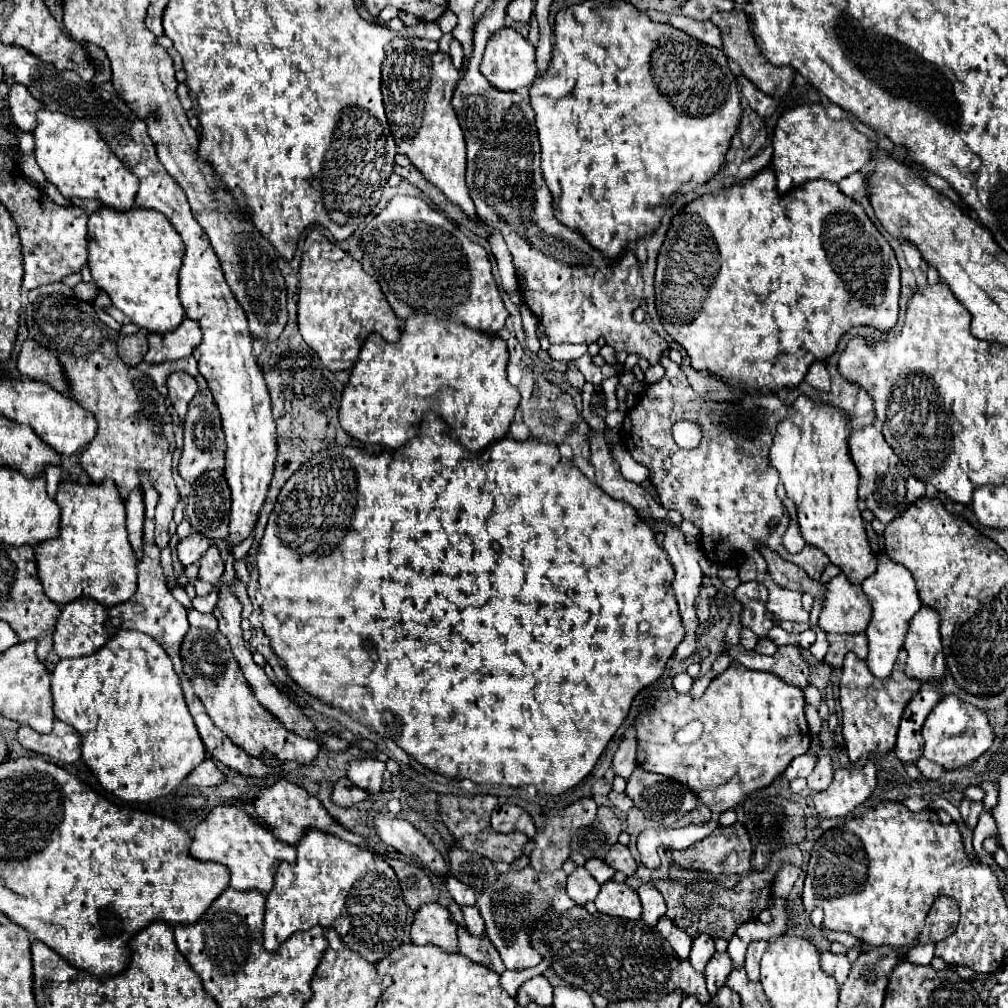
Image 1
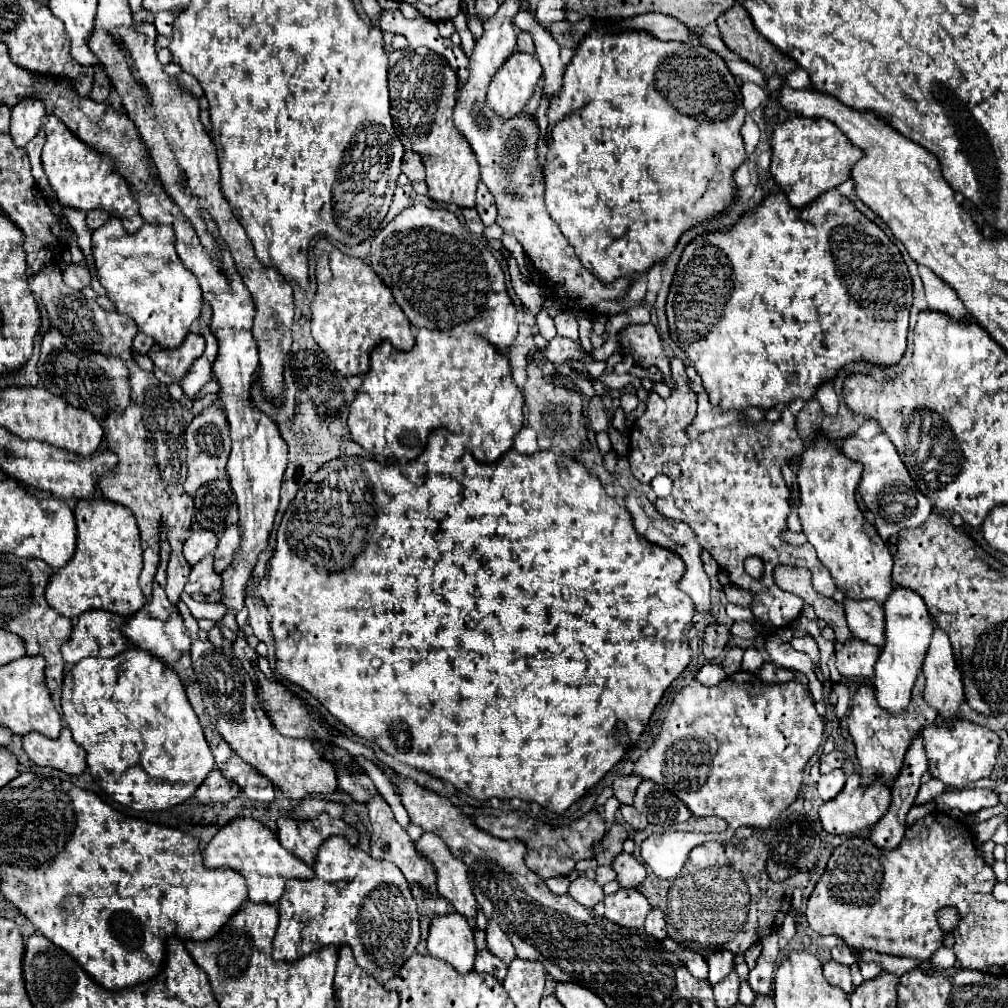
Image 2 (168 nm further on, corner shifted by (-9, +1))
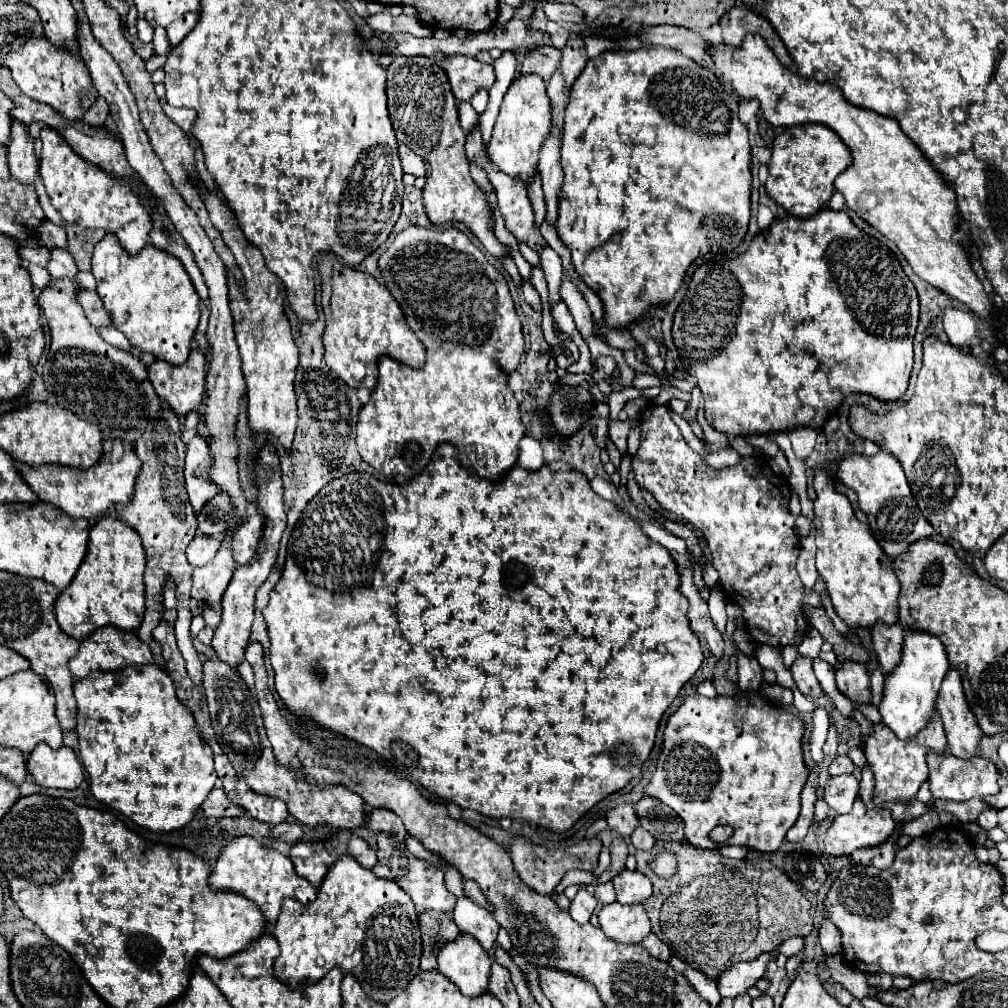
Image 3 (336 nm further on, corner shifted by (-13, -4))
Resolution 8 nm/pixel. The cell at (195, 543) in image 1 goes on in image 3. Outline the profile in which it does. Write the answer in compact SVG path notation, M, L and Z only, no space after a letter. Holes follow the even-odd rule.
M198 535L190 541L190 545L186 547L186 557L188 563L192 567L202 567L206 563L210 563L214 559L214 555L218 553L220 541L214 537L206 537L206 535Z

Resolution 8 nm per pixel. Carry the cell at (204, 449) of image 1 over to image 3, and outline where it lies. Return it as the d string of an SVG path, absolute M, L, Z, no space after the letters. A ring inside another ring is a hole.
M196 435L186 447L186 467L184 467L186 493L196 515L200 513L202 505L206 505L206 501L210 501L210 497L218 493L216 485L208 477L210 465L212 465L212 457L210 457L208 441L206 437Z

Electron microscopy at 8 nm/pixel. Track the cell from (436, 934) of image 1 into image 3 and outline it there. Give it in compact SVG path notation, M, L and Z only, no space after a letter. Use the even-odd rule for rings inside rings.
M462 933L456 941L446 943L438 953L438 971L470 999L486 993L490 965L490 955L466 933Z

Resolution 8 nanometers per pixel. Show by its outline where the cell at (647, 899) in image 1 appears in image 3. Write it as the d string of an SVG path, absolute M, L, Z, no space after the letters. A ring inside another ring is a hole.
M650 933L650 935L642 941L642 947L644 947L654 959L660 959L660 961L668 961L668 959L672 957L670 947L668 947L664 941L660 941L654 933Z

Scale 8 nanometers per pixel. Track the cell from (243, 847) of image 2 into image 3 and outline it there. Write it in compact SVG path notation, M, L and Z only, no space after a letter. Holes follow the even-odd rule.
M236 837L222 851L208 883L214 891L234 891L234 893L244 895L246 899L254 901L262 909L262 913L266 915L268 923L272 923L272 925L278 919L282 899L290 897L300 903L312 903L316 899L316 887L312 887L306 879L296 875L294 865L286 855L278 853L276 849L260 845L252 837Z

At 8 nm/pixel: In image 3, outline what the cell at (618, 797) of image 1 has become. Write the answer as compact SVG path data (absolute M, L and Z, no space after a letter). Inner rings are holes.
M638 827L634 831L634 835L632 835L630 841L632 841L632 845L636 849L642 849L642 851L650 851L654 847L654 837L650 833L646 833L646 829L642 829L642 827Z

